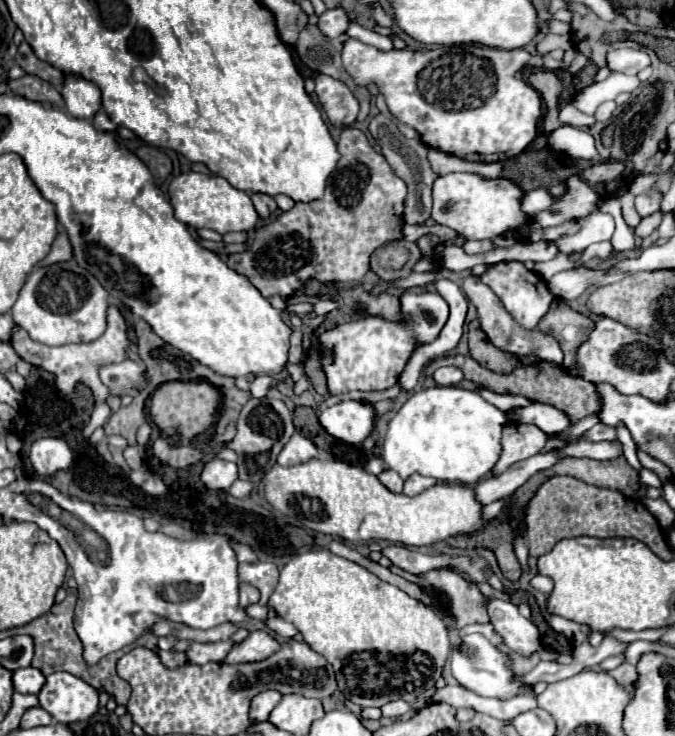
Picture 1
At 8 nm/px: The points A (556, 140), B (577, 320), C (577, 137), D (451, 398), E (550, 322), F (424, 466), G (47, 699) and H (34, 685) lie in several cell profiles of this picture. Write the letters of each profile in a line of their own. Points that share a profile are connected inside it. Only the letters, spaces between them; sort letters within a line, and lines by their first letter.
A C
B E
D F
G
H

